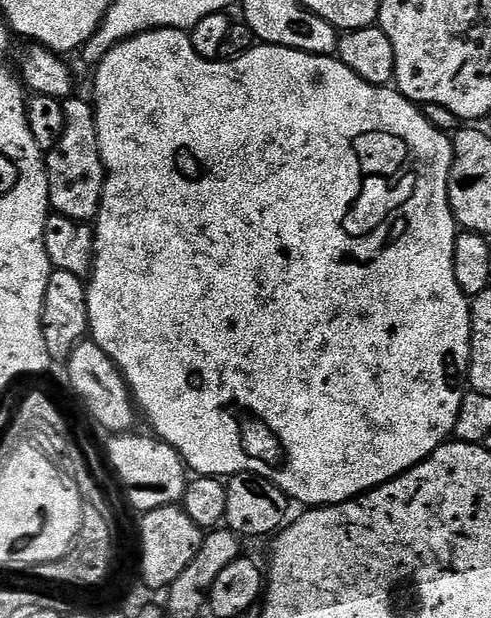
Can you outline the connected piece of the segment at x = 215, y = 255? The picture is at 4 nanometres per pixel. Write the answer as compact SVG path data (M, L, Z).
M160 27L160 28L159 28L159 29L155 29L155 30L154 30L154 31L144 31L144 32L143 32L143 33L139 33L139 34L138 34L138 35L136 35L136 36L135 36L135 37L131 37L131 38L130 38L130 39L128 39L128 40L127 40L127 41L123 41L123 42L122 42L122 43L120 43L120 44L119 44L119 45L115 45L115 46L114 46L114 47L112 47L112 48L111 48L111 49L110 49L110 51L108 51L108 53L107 53L107 54L106 54L106 55L104 55L104 56L103 56L103 58L102 58L102 59L101 59L101 61L100 61L100 63L98 63L98 64L96 64L96 67L95 67L95 71L97 71L97 76L95 76L95 77L94 77L94 79L93 79L93 95L94 95L94 97L95 97L95 98L97 98L97 101L96 101L96 100L95 100L95 110L96 110L96 116L97 116L97 133L98 133L98 145L99 145L99 149L100 149L100 150L101 150L101 157L102 157L102 164L103 164L103 166L104 166L104 167L105 167L105 185L104 185L104 187L103 187L103 189L102 189L102 199L101 199L101 204L100 204L100 205L99 205L99 207L98 207L98 211L97 211L97 216L96 216L96 218L95 218L95 234L94 234L94 237L93 237L93 269L92 269L92 272L91 272L91 274L90 274L90 275L89 275L89 276L88 276L88 279L87 279L87 309L88 309L88 310L89 310L89 329L88 329L88 334L89 334L89 335L90 335L90 336L91 336L91 339L92 339L92 342L94 342L94 343L97 343L97 344L98 344L98 345L99 345L99 349L103 349L103 353L107 353L107 357L111 357L111 361L115 361L115 365L116 365L116 366L117 366L117 368L119 368L119 370L120 370L120 371L121 371L121 376L123 376L123 378L124 378L124 379L125 379L125 383L126 383L126 384L127 384L127 385L128 385L128 387L129 387L129 393L130 393L130 395L132 395L132 397L133 397L133 402L134 402L134 404L135 404L135 407L136 407L136 410L137 410L137 411L138 411L138 412L140 412L140 414L141 414L141 411L142 411L142 413L143 413L143 414L145 414L145 419L146 419L146 421L147 421L147 422L149 422L149 423L150 423L150 425L151 425L151 426L153 426L153 428L151 428L151 431L152 431L152 434L153 434L153 435L154 435L154 436L156 436L156 438L158 438L158 439L160 439L160 440L161 440L161 442L163 442L163 443L166 443L166 444L167 444L167 445L171 445L171 446L172 446L172 447L173 447L173 448L175 448L175 449L176 449L176 451L178 451L178 453L180 453L180 455L181 455L181 459L182 459L182 461L184 461L184 462L185 462L185 465L186 465L186 468L188 468L188 470L189 470L189 471L190 471L190 472L193 472L193 473L196 473L196 474L197 474L197 475L198 475L198 476L214 476L214 477L228 477L228 476L231 476L231 475L238 475L238 474L239 474L239 473L243 473L243 472L244 472L244 471L250 471L250 473L252 473L252 475L258 475L258 476L259 476L259 477L263 477L263 478L264 478L264 479L266 479L266 480L267 480L267 481L271 481L271 482L272 482L272 483L273 483L273 484L275 484L275 485L276 485L276 486L277 486L277 488L278 488L278 489L280 489L280 491L282 491L282 493L284 493L284 495L288 495L288 496L289 496L289 498L290 498L290 500L293 500L293 501L296 501L296 502L297 502L297 499L298 499L298 501L299 501L299 502L301 502L301 503L305 503L305 504L301 504L301 505L308 505L308 506L309 506L309 507L310 507L310 508L315 508L315 507L327 507L327 506L330 506L330 505L332 505L332 504L334 504L334 503L346 503L346 502L347 502L347 501L348 501L348 499L356 499L356 498L357 498L357 496L359 496L359 495L361 495L361 494L363 494L363 493L364 493L364 491L372 491L372 490L373 490L373 488L374 488L374 487L378 487L378 485L380 485L380 484L381 484L381 483L386 483L386 482L387 482L387 481L391 481L391 480L392 480L392 479L394 479L394 478L395 478L395 477L396 477L396 476L397 476L397 475L402 475L402 474L403 474L403 472L404 472L404 471L410 471L410 470L411 470L411 468L413 468L413 467L418 467L418 466L419 466L419 464L420 464L420 463L422 463L422 461L424 461L424 459L425 459L425 458L426 458L426 457L427 457L427 456L428 456L428 455L434 455L434 454L435 454L435 452L437 452L437 451L438 451L438 450L439 450L439 448L441 448L441 444L442 444L442 443L444 443L444 442L446 442L446 440L448 440L448 439L449 439L449 438L450 438L450 436L452 436L452 435L453 435L453 430L454 430L454 429L455 429L455 425L456 425L456 424L457 424L457 418L458 418L458 417L459 417L459 409L460 409L460 408L461 408L461 406L462 406L462 405L463 405L463 397L464 397L464 396L465 396L465 392L466 392L466 390L467 390L467 376L468 376L468 374L469 374L469 354L470 354L470 353L471 353L471 317L470 317L470 316L469 316L469 313L470 313L470 310L471 310L471 303L470 303L470 300L469 300L469 299L468 299L468 298L467 298L467 296L466 296L466 295L465 295L465 294L464 294L464 293L463 293L463 289L459 289L459 281L455 281L455 241L456 241L456 240L457 240L457 236L458 236L458 234L459 234L459 228L458 228L458 226L457 226L457 220L456 220L456 219L454 219L454 218L453 218L453 210L452 210L452 209L451 209L451 205L450 205L450 204L449 204L449 174L450 174L450 173L451 173L451 161L452 161L452 160L453 160L453 141L452 141L452 138L450 138L450 136L449 136L449 135L448 135L448 134L446 134L446 135L444 135L444 133L443 133L443 132L441 132L441 131L440 131L440 129L439 129L439 128L437 128L437 127L436 127L436 125L435 125L435 124L433 124L433 123L432 123L432 121L431 121L431 120L429 120L429 119L428 119L428 117L427 117L427 116L425 116L425 115L424 115L424 113L423 113L423 112L421 112L421 111L424 111L424 110L422 110L422 108L421 108L421 107L420 107L420 106L418 106L418 104L416 104L416 103L412 103L412 101L410 101L410 99L405 99L405 98L404 98L404 97L402 97L402 95L401 95L401 93L400 93L400 91L398 91L398 90L396 90L396 89L394 89L394 88L393 88L393 87L392 87L392 86L387 86L387 87L376 87L376 86L375 86L375 85L371 85L371 84L370 84L370 83L368 83L368 82L367 82L367 81L363 81L363 77L359 77L359 76L358 76L358 75L356 75L356 74L355 74L355 73L351 73L351 69L347 69L347 65L343 65L343 64L342 64L342 63L341 63L341 61L340 61L340 59L338 59L338 58L336 58L336 57L334 57L334 56L333 56L333 55L312 55L312 54L311 54L311 53L307 53L307 52L306 52L306 51L296 51L296 50L295 50L295 49L291 49L291 48L290 48L290 47L275 47L275 46L272 46L272 45L254 45L254 47L253 47L253 48L251 48L251 50L250 50L250 51L242 51L242 52L240 52L240 54L238 54L238 55L237 55L237 56L236 56L236 57L229 57L229 58L233 58L233 59L229 59L229 60L227 60L227 61L226 61L226 63L221 63L221 62L222 62L222 61L218 61L218 60L217 60L217 59L204 59L204 58L203 58L203 57L199 57L199 53L195 53L195 45L191 45L191 41L190 41L190 40L189 40L189 31L180 31L180 30L179 30L179 29L175 29L175 28L174 28L174 27Z

